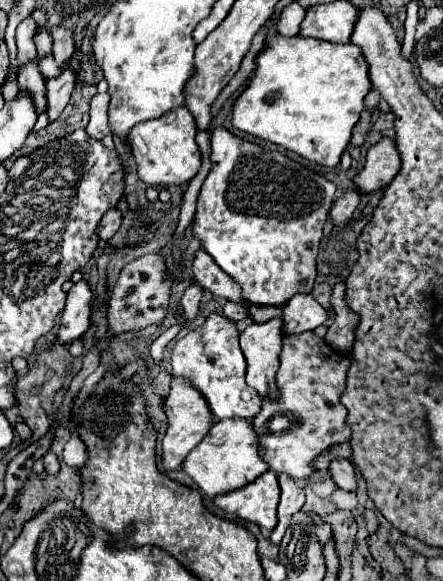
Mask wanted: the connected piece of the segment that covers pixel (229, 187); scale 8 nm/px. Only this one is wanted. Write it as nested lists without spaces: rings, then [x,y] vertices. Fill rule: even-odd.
[[[226,127],[212,129],[212,169],[198,195],[198,209],[192,221],[194,235],[214,257],[222,271],[242,287],[244,301],[252,305],[286,305],[298,293],[310,293],[316,279],[316,255],[322,229],[332,207],[336,185],[316,171],[292,161],[290,157],[268,151],[238,139]]]

